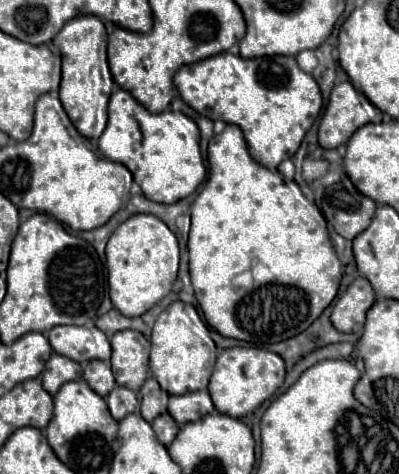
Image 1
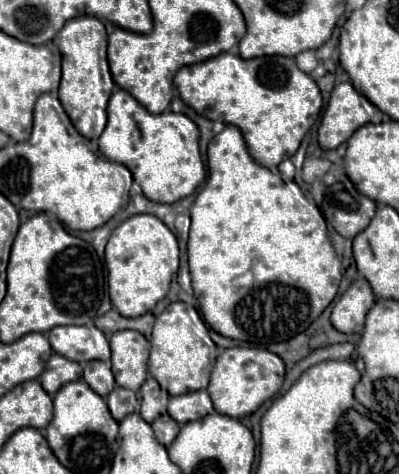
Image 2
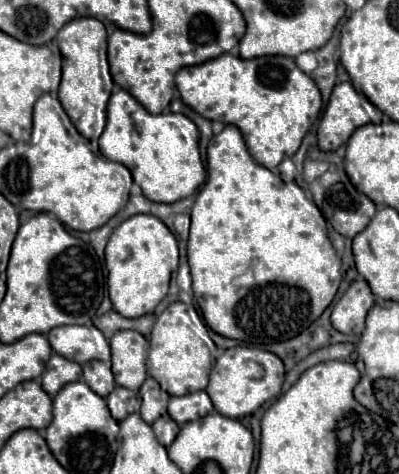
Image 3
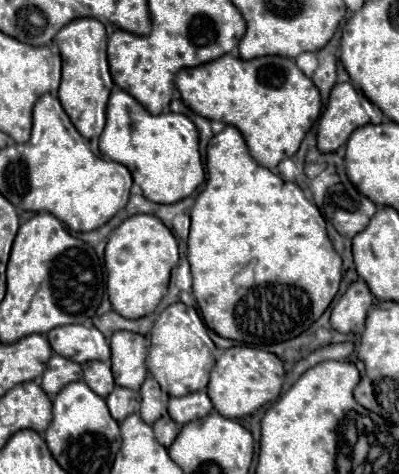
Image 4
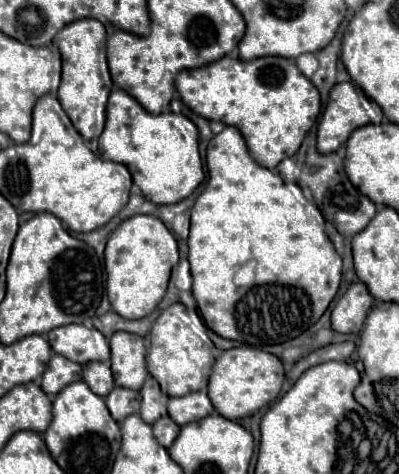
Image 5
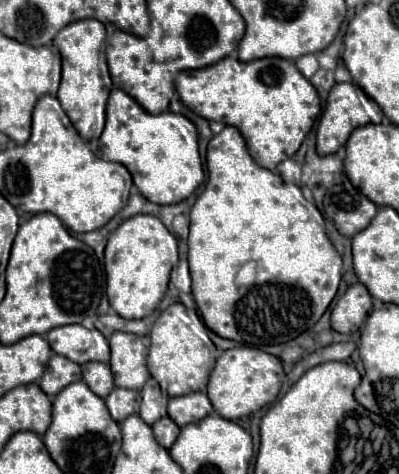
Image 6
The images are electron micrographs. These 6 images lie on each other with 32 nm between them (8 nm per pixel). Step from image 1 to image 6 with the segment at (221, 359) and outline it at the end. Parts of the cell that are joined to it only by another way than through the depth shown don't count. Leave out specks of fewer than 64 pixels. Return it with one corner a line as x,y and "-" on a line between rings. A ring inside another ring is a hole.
238,346
226,350
216,360
216,366
208,382
208,398
212,400
212,406
220,416
224,416
226,420
238,420
274,402
282,388
282,380
284,380
284,370
282,362
276,356
266,354
258,348

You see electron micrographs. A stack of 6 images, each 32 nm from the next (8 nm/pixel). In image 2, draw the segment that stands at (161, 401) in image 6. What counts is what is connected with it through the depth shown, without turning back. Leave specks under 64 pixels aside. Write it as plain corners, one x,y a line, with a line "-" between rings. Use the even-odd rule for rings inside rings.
147,379
141,387
140,394
142,394
140,416
146,422
152,422
156,416
167,411
170,395
160,388
155,379

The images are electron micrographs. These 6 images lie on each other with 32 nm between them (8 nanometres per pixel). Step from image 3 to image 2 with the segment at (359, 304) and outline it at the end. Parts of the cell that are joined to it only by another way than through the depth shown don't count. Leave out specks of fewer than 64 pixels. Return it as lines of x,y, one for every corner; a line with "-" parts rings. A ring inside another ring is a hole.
356,278
332,308
330,320
334,328
344,334
362,332
366,312
372,308
374,300
376,298
368,280

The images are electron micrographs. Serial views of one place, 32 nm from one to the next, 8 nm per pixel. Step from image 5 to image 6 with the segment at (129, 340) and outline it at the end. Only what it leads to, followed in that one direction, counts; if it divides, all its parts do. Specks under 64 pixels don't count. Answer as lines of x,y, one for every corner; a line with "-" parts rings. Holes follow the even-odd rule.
114,332
110,338
110,368
116,386
140,390
148,380
146,346
142,338
128,332

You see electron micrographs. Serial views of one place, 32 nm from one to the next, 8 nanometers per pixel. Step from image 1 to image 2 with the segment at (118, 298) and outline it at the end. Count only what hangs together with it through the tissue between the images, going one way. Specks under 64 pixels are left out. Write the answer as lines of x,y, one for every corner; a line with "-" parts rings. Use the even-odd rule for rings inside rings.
136,214
124,220
110,236
106,244
106,266
108,266
108,294
112,300
112,306
122,316
136,318
142,316
144,312
150,312
170,290
170,282
174,274
178,272
178,242
176,236
168,230
168,226
152,216
152,214

